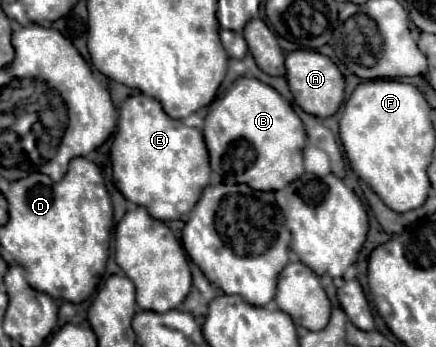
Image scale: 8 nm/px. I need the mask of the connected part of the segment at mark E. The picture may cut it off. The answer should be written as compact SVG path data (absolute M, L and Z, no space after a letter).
M132 95L122 103L118 133L112 141L110 159L118 191L128 201L146 207L148 213L160 221L174 221L188 215L200 199L202 189L210 183L210 161L202 131L186 127L182 121L168 117L156 99L146 95Z

